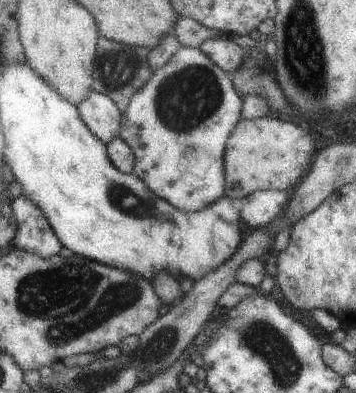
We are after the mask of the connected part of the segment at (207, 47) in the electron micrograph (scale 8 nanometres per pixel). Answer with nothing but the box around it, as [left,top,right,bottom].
[197,37,243,73]

